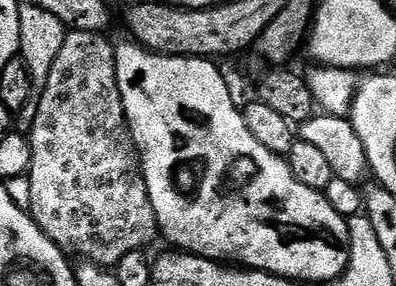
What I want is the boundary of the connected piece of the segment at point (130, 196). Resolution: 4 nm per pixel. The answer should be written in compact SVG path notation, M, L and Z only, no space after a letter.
M67 31L64 46L60 46L46 83L41 85L34 122L28 132L32 146L28 173L32 202L28 211L57 248L67 254L75 252L83 261L113 269L129 251L145 249L160 229L116 82L115 45L104 37L102 32Z

